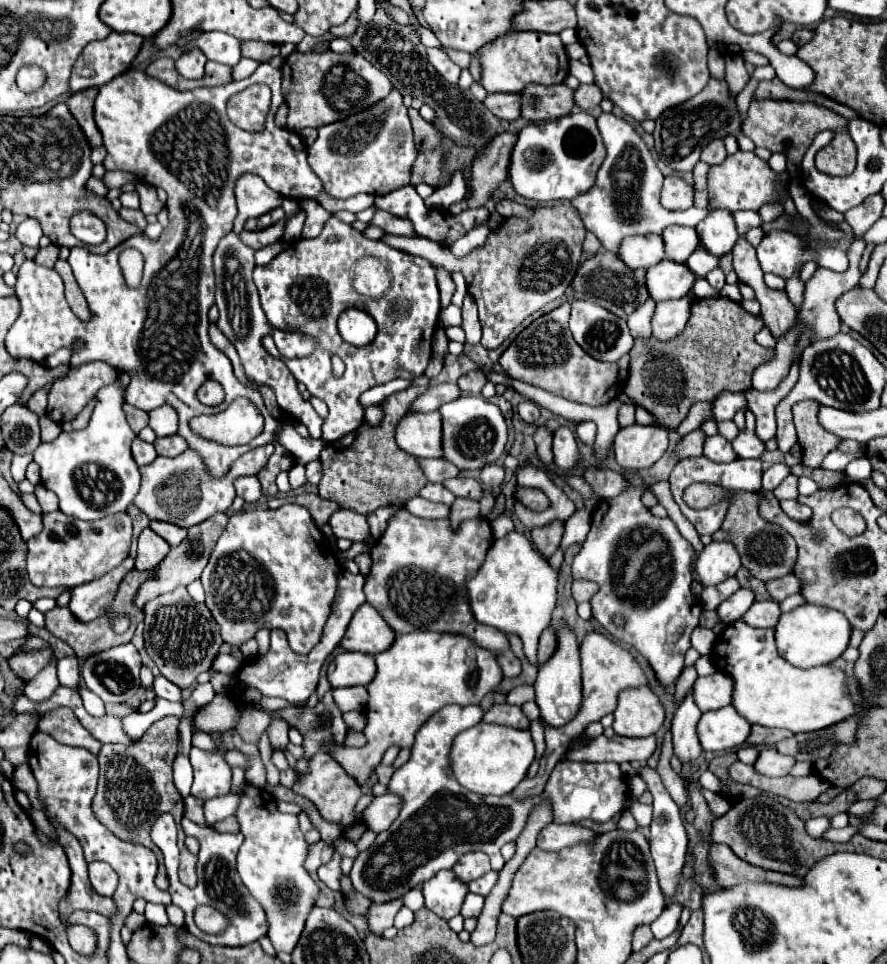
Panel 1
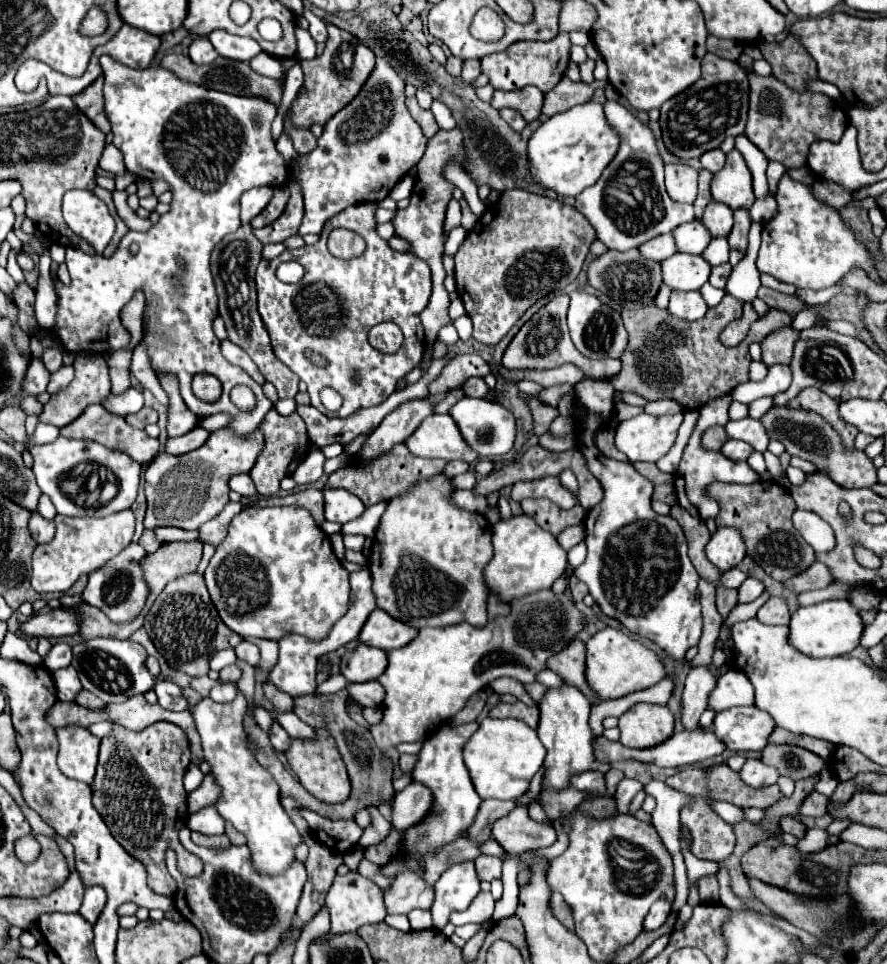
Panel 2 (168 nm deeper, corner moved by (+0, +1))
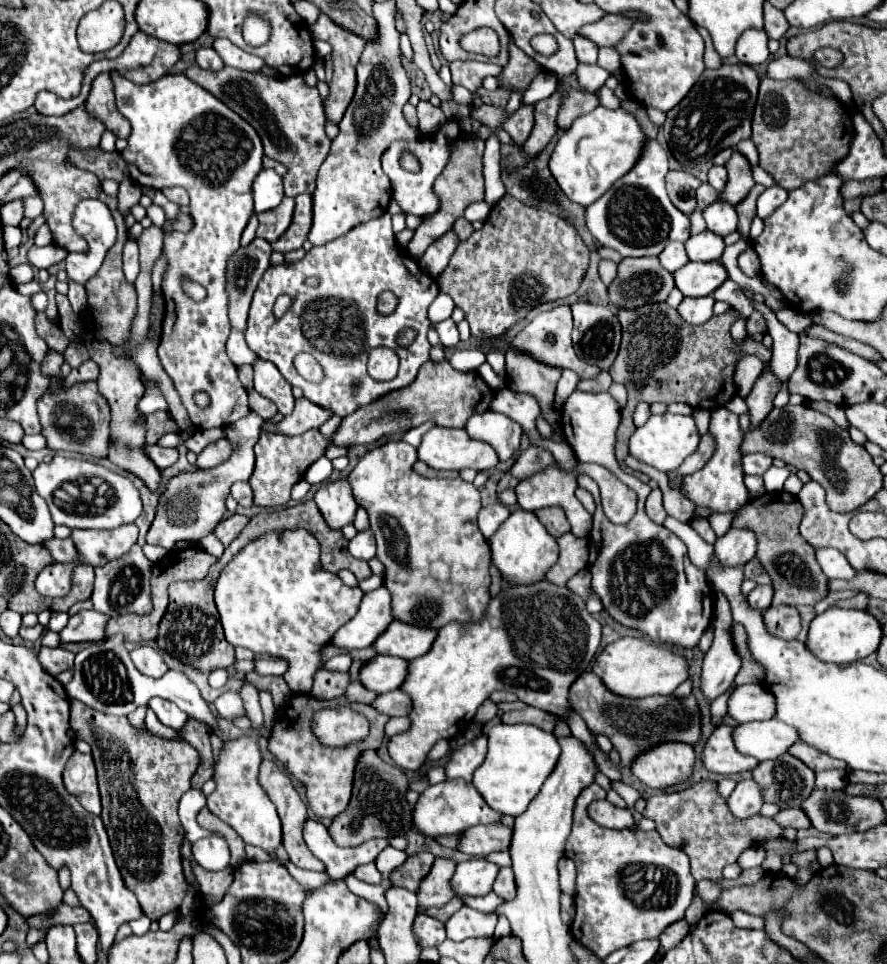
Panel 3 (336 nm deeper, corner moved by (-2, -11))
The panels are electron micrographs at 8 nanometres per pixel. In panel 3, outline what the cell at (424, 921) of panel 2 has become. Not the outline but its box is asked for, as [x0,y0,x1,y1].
[414,912,446,948]

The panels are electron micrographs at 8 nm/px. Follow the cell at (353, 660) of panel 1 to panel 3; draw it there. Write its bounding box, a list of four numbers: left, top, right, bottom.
[360,656,408,694]

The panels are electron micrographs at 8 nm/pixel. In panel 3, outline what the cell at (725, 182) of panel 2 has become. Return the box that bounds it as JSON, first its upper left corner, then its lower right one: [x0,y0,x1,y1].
[720,148,754,206]

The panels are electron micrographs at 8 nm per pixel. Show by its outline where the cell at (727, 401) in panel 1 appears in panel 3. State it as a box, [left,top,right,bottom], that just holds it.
[682,408,748,512]

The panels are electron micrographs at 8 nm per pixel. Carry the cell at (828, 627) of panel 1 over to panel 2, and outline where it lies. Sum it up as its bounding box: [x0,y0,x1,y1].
[788,600,864,658]

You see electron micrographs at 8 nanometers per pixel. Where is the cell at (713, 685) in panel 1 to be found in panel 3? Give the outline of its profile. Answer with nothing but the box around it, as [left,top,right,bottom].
[728,684,776,722]

